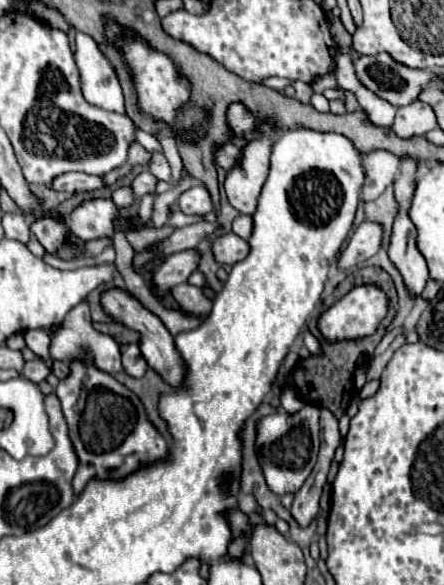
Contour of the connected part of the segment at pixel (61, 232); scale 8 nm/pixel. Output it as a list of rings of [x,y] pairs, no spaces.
[[[41,217],[31,223],[31,233],[39,239],[39,243],[47,249],[47,253],[53,253],[57,247],[65,243],[65,237],[69,233],[69,227],[63,219],[51,219]]]

